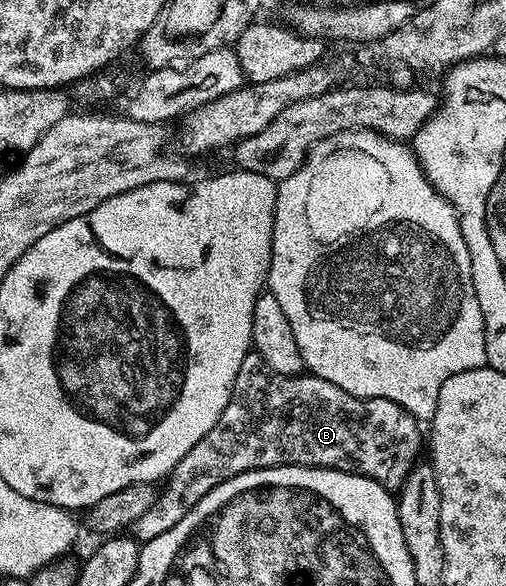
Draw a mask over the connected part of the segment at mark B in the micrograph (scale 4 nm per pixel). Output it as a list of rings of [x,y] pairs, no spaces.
[[[252,350],[240,362],[224,414],[165,477],[154,505],[136,518],[132,535],[139,542],[160,538],[191,512],[208,490],[228,478],[280,464],[335,468],[367,476],[391,490],[401,489],[419,463],[418,451],[424,448],[424,432],[418,428],[419,420],[388,398],[364,400],[313,374],[285,376]]]

